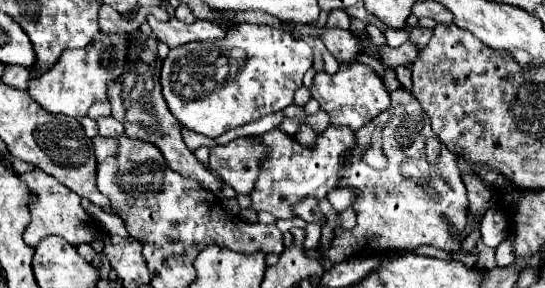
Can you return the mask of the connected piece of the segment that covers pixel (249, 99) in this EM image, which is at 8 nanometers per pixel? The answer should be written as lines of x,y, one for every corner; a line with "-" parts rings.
235,24
227,28
225,34
227,38
221,38
221,42
189,42
187,46
173,48
161,70
163,96
171,114
179,120
181,126
209,138
217,138
231,128
255,122
271,112
279,112
291,106
295,90
303,84
303,74
313,66
313,48
279,28

